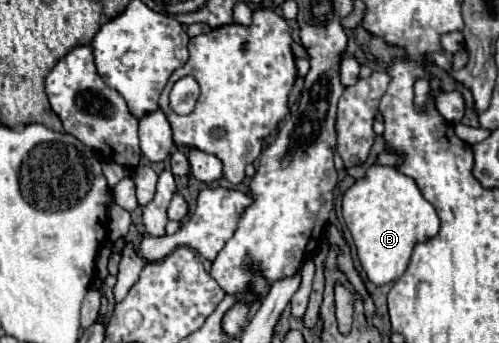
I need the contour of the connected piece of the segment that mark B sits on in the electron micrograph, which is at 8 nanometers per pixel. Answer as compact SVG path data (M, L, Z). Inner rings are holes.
M373 164L367 174L353 184L343 196L343 218L355 240L357 256L369 280L377 286L399 280L407 270L413 248L435 238L439 232L439 218L433 204L421 196L413 178L395 166Z

